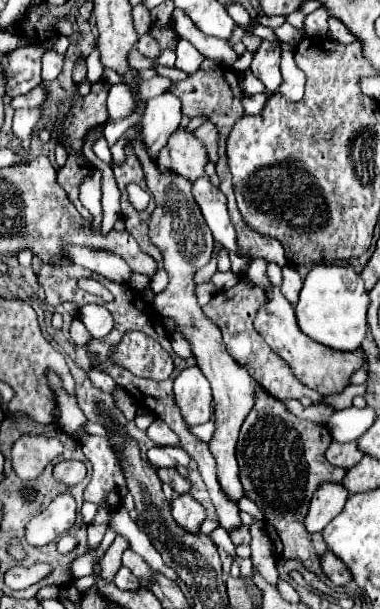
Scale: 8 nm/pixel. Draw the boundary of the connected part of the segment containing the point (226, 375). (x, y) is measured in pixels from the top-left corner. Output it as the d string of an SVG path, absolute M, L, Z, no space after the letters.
M137 135L137 139L129 141L129 145L133 145L135 153L139 155L143 171L145 171L147 187L151 189L151 193L155 197L155 211L149 221L149 237L161 249L163 265L169 275L169 285L163 293L155 295L153 307L163 317L173 317L177 321L177 331L183 333L191 341L193 355L197 359L197 367L203 371L203 375L211 383L213 403L215 403L215 407L213 407L215 409L215 431L209 441L209 451L217 459L217 481L221 483L221 491L225 491L225 495L229 495L229 499L233 499L237 503L243 497L243 487L239 481L235 443L237 443L237 435L243 425L243 419L247 417L247 413L251 411L251 407L255 403L253 391L255 391L255 387L259 387L259 383L253 381L253 377L249 377L249 373L237 361L233 361L233 357L225 349L219 327L215 323L211 323L203 315L201 307L197 305L193 275L197 269L201 269L203 265L207 265L211 261L211 255L215 249L215 239L213 239L209 227L205 227L205 219L191 195L191 183L187 179L181 179L175 173L161 173L157 169L157 163L153 163L149 159L139 135Z

